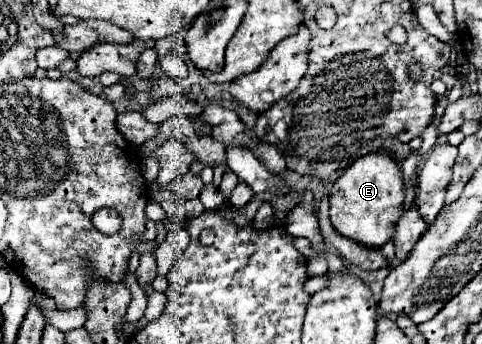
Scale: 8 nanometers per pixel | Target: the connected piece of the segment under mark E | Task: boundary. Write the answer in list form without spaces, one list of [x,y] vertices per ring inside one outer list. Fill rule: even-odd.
[[[378,149],[358,157],[344,173],[332,183],[330,189],[330,221],[334,229],[368,247],[382,247],[392,237],[392,225],[404,205],[404,179],[400,161],[390,157],[388,151]]]

